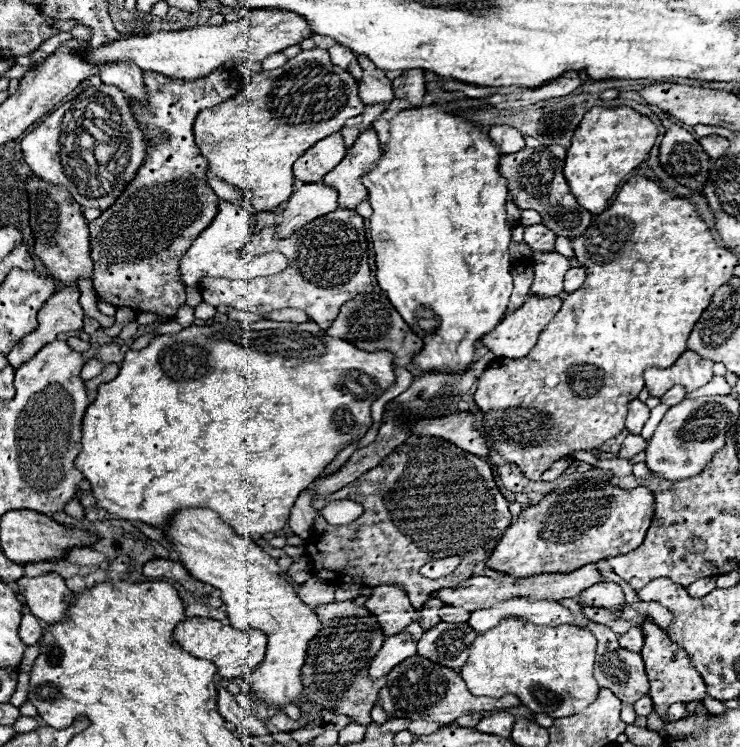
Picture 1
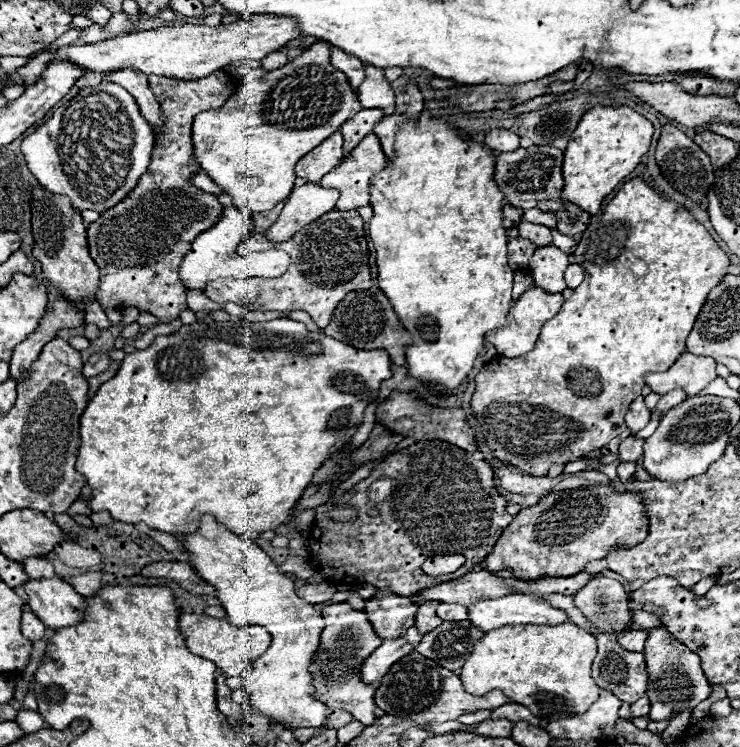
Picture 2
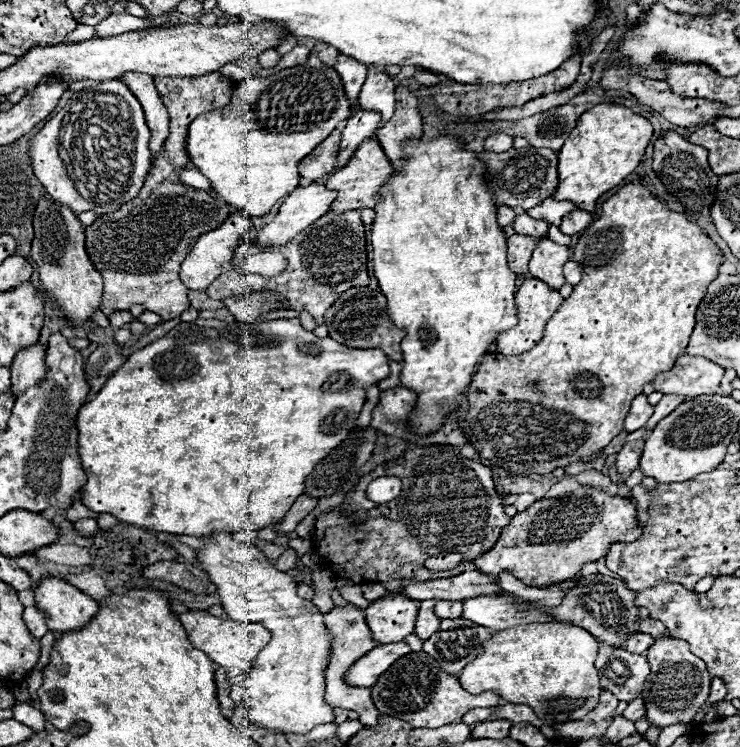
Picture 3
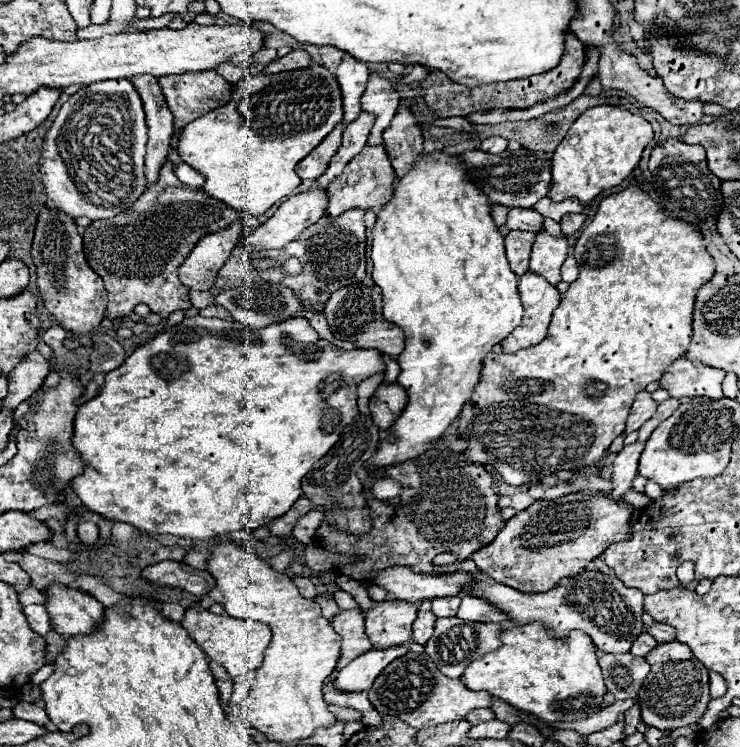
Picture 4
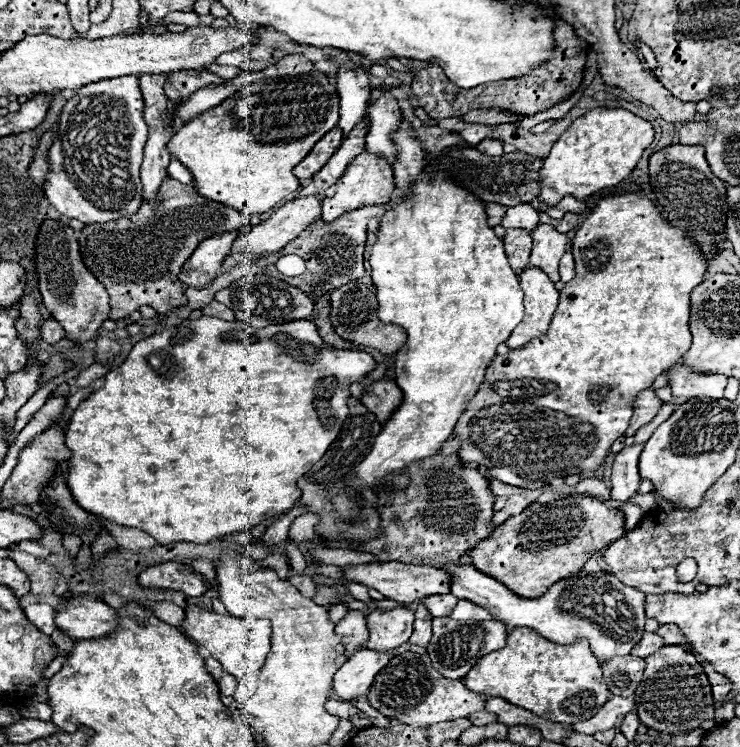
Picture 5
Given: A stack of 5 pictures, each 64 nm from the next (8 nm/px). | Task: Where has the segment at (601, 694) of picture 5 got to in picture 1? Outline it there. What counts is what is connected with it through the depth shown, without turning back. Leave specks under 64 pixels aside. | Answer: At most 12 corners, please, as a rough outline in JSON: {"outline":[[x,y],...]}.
{"outline":[[502,620],[470,646],[474,696],[566,718],[598,694],[596,638]]}

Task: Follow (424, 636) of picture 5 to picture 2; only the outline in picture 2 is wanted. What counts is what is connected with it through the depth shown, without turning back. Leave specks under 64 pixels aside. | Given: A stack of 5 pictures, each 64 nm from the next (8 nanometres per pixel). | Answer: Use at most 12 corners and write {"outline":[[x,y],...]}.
{"outline":[[436,600],[420,604],[416,628],[420,634],[436,630]]}

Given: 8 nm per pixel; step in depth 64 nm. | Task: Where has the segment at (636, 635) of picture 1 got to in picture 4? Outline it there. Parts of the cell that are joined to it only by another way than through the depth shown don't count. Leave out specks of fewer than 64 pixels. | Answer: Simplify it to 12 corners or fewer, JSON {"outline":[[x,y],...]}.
{"outline":[[640,634],[630,654],[646,656],[660,642],[650,634]]}

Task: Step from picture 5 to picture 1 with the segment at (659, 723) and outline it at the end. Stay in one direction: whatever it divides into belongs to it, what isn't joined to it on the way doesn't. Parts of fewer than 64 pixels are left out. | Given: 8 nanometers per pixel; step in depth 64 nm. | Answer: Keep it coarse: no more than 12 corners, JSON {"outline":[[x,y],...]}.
{"outline":[[644,622],[642,658],[654,712],[706,698],[690,656]]}

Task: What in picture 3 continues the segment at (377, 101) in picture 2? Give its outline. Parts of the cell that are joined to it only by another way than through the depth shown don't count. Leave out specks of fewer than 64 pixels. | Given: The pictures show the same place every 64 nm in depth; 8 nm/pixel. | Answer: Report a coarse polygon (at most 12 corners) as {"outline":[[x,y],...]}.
{"outline":[[372,66],[362,86],[362,110],[382,114],[378,128],[394,114],[396,84]]}

